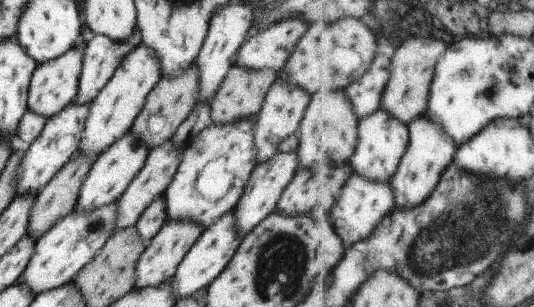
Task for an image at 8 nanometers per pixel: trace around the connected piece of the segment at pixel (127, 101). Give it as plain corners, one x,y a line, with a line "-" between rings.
139,43
133,47
131,52
128,52
121,62
116,66
111,78
105,83
105,86
97,93
95,98
92,98
90,109
85,119
82,135
78,144
78,150
75,155
79,153
99,154
103,152
107,146
112,142
119,140
125,133
129,132
135,117
140,113
141,107
144,105
147,95
150,90
156,85
156,82
160,79
160,60
154,52
147,48
143,43

